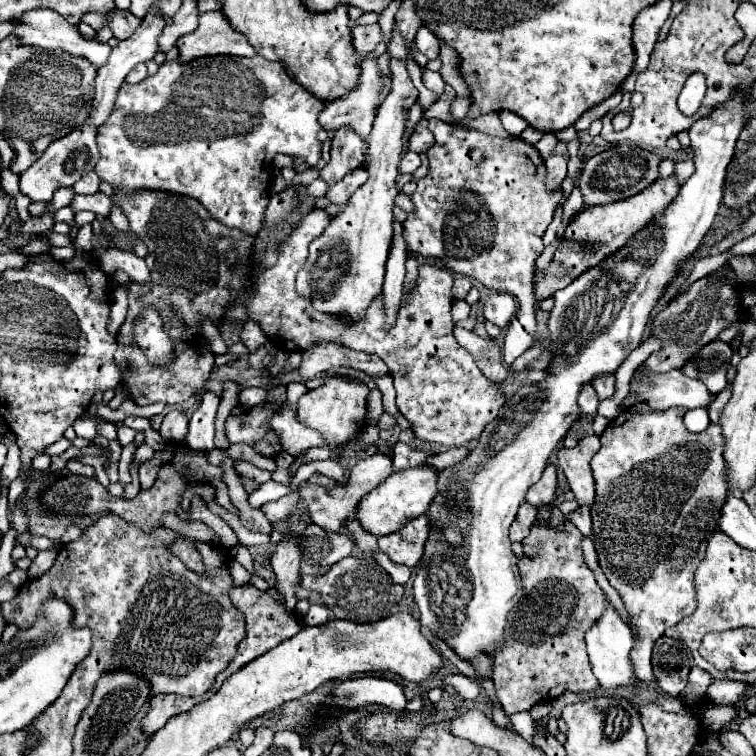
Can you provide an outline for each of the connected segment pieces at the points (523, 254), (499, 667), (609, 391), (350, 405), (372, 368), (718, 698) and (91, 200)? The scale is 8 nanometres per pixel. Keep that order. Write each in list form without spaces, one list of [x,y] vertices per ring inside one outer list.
[[[429,119],[429,131],[435,135],[435,145],[427,151],[429,173],[417,181],[417,189],[411,195],[415,209],[405,219],[407,249],[425,257],[439,257],[447,269],[475,277],[489,289],[509,291],[519,297],[519,315],[511,319],[503,339],[503,361],[511,365],[537,339],[533,265],[543,253],[541,237],[563,197],[561,187],[547,189],[545,161],[533,145],[521,141],[519,137],[491,137],[475,129],[455,127],[441,119]]]
[[[567,521],[563,531],[533,525],[531,533],[523,539],[525,555],[519,559],[519,569],[525,597],[509,613],[507,643],[493,655],[491,675],[507,715],[549,703],[565,691],[593,693],[599,687],[583,637],[605,613],[609,601],[583,559],[581,541],[581,531]]]
[[[601,373],[593,379],[593,389],[597,391],[599,399],[607,399],[615,393],[615,375],[609,375],[609,373]]]
[[[331,379],[317,389],[309,389],[297,403],[297,419],[301,425],[317,429],[329,443],[347,443],[367,421],[367,393],[365,385],[353,385],[345,379]]]
[[[315,345],[315,349],[303,351],[303,363],[299,373],[303,379],[315,379],[319,373],[333,371],[333,369],[357,369],[373,377],[389,375],[387,365],[377,355],[365,355],[351,351],[343,345]]]
[[[713,679],[705,699],[711,703],[719,703],[719,705],[733,705],[737,703],[747,691],[747,685],[741,681],[729,681],[729,679]]]
[[[101,191],[95,193],[93,197],[89,197],[89,195],[75,195],[69,207],[73,209],[73,213],[93,211],[93,213],[99,213],[99,215],[107,217],[109,211],[111,211],[111,199],[109,199],[105,193],[101,193]]]

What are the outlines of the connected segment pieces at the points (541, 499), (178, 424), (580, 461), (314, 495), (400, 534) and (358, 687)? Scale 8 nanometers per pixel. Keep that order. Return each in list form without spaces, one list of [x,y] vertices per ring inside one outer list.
[[[547,465],[541,479],[531,485],[531,489],[527,489],[527,503],[535,505],[535,507],[545,507],[551,505],[555,499],[555,485],[557,485],[557,477],[555,477],[555,465]]]
[[[175,409],[175,411],[169,411],[161,423],[161,437],[165,441],[183,441],[185,439],[185,433],[187,433],[187,425],[189,425],[189,419],[183,411]]]
[[[595,433],[585,435],[573,449],[563,447],[557,451],[559,465],[565,471],[569,487],[581,505],[593,505],[595,485],[591,473],[591,457],[597,451],[599,451],[599,435]]]
[[[373,455],[373,457],[367,457],[367,459],[359,459],[359,463],[355,463],[355,467],[349,475],[349,481],[345,485],[321,487],[321,485],[315,485],[315,483],[303,483],[301,497],[309,505],[309,513],[311,513],[313,523],[317,523],[321,529],[325,529],[329,533],[341,533],[343,523],[355,515],[359,501],[369,491],[373,491],[373,487],[383,483],[391,473],[393,473],[391,457],[389,455]]]
[[[421,515],[409,521],[397,533],[379,537],[379,549],[387,553],[395,563],[415,567],[423,557],[427,539],[429,539],[429,517]]]
[[[367,675],[359,679],[341,681],[339,687],[333,691],[333,699],[331,699],[331,705],[341,709],[363,707],[367,703],[377,703],[377,705],[385,705],[389,709],[401,711],[407,705],[405,689],[393,679]]]

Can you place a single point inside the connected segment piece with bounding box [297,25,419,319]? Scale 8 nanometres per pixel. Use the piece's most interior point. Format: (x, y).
(344, 271)

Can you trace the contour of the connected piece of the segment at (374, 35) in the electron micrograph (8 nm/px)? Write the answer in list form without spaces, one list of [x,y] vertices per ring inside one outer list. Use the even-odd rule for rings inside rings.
[[[355,25],[353,27],[353,47],[357,55],[367,55],[371,53],[383,39],[381,25]]]

